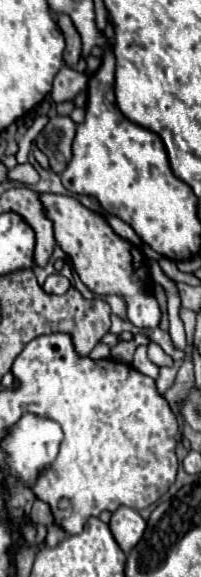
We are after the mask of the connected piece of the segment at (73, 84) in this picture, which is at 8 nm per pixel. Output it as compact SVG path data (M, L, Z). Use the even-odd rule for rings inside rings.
M63 66L59 70L59 74L55 76L55 82L53 82L53 90L51 90L51 98L59 104L59 102L71 102L81 90L87 88L87 76L85 74L79 74L77 70L73 68L67 68Z

